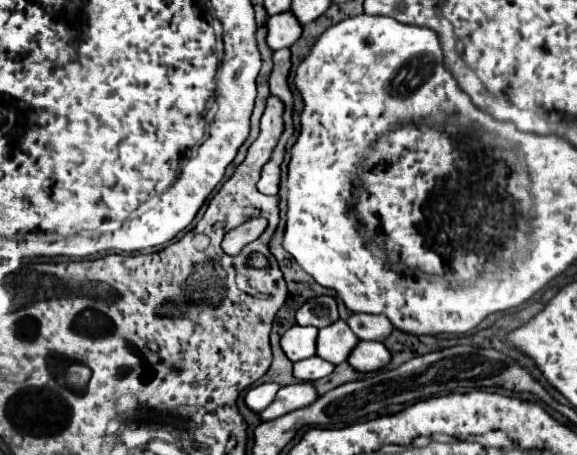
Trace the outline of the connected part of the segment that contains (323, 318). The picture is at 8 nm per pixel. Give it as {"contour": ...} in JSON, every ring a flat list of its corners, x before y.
{"contour":[[329,295,313,297,297,311,297,323,299,325,313,325,317,329,327,327,327,325,335,323,337,319,339,319,337,301]]}

